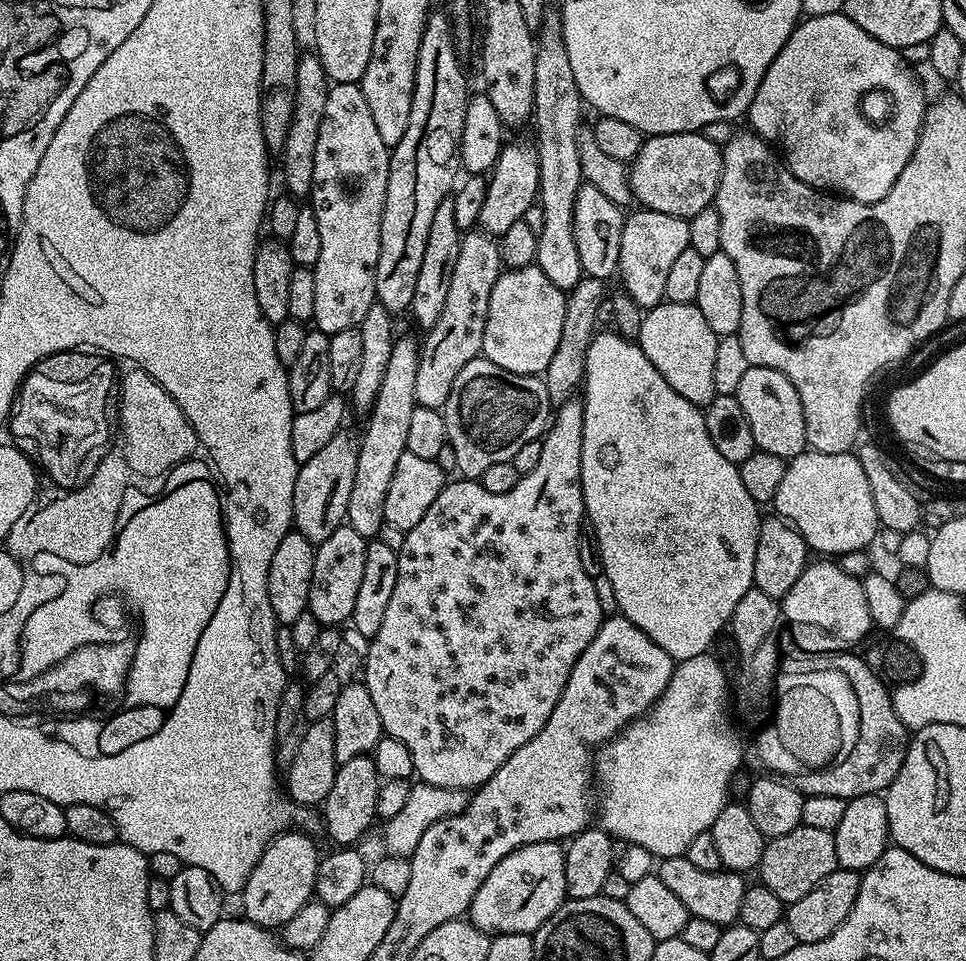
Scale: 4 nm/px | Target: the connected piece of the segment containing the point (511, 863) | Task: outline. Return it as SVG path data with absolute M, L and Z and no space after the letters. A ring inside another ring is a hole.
M554 840L523 844L486 874L486 882L478 886L466 916L475 928L489 934L534 934L567 896L564 848Z

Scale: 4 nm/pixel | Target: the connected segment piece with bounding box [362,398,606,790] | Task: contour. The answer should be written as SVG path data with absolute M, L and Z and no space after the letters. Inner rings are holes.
M570 398L555 409L554 419L542 437L542 455L538 463L534 465L534 470L530 470L530 474L521 476L514 490L506 490L506 494L490 494L490 490L483 488L475 479L456 478L453 484L452 481L445 483L430 510L422 514L422 522L404 533L405 541L398 552L398 582L386 606L382 626L378 634L371 637L369 644L372 645L364 660L362 683L366 690L370 690L370 698L378 709L384 735L398 738L398 742L410 750L419 783L461 790L475 790L485 784L496 773L498 766L502 766L502 762L506 762L506 758L518 750L518 746L526 746L526 742L530 742L530 738L534 738L534 734L546 726L550 714L554 714L554 706L558 706L558 698L562 698L562 690L570 678L570 670L574 670L574 662L578 662L582 650L594 642L594 634L598 634L600 625L606 619L599 605L593 577L582 570L582 558L578 554L580 526L586 520L582 494L583 425L584 405L579 399Z

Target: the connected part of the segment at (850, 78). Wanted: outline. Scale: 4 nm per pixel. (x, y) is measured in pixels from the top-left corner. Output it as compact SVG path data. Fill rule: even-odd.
M843 11L810 16L797 23L790 38L782 46L782 50L778 50L774 62L770 62L770 66L748 107L747 127L757 136L762 137L765 142L779 149L784 163L800 179L800 183L809 184L811 188L827 190L829 193L839 194L841 197L857 200L863 204L878 202L882 198L886 198L886 194L892 189L894 182L898 182L898 174L902 174L906 162L910 162L920 137L920 127L924 124L926 99L924 100L924 92L920 89L920 84L912 72L915 72L913 65L904 60L901 49L886 46L886 42L878 42L878 38L866 34L866 30L862 30L862 26L858 26L858 22L854 22L844 15Z

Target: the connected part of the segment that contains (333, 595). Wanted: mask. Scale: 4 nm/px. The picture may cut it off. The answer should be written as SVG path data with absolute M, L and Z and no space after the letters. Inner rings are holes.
M342 526L326 538L326 542L315 545L314 578L310 578L308 611L318 618L322 626L344 626L352 619L354 602L362 583L362 569L366 567L368 540L358 530Z

